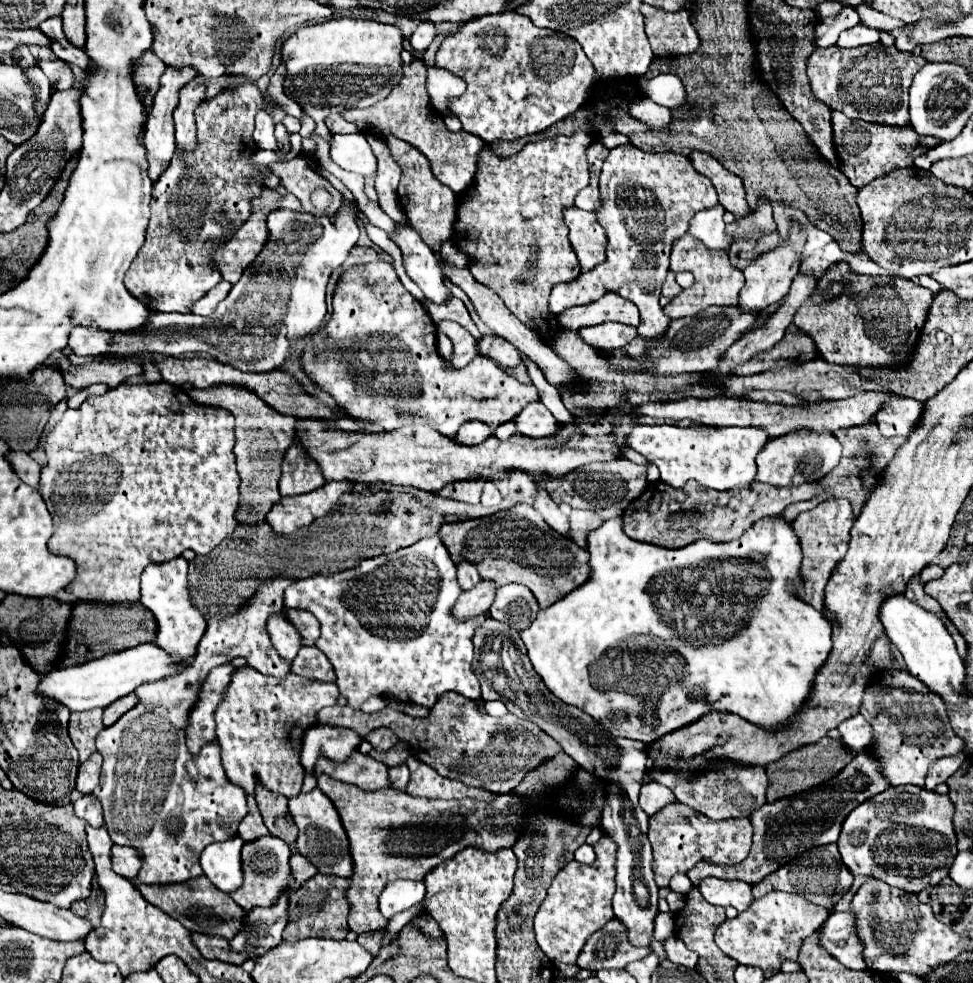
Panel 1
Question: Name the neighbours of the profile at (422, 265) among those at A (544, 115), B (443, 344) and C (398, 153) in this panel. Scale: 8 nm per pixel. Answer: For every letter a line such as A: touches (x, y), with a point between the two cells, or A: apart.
A: apart
B: apart
C: touches (422, 239)

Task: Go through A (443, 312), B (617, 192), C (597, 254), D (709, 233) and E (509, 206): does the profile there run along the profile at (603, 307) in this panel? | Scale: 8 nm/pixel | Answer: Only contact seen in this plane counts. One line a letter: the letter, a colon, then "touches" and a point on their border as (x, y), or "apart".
A: apart
B: touches (605, 293)
C: apart
D: apart
E: touches (558, 323)

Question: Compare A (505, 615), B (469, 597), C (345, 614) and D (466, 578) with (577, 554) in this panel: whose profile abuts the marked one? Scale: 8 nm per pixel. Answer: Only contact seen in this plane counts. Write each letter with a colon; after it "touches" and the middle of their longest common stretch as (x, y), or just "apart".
A: touches (526, 587)
B: touches (490, 580)
C: touches (447, 548)
D: touches (472, 563)

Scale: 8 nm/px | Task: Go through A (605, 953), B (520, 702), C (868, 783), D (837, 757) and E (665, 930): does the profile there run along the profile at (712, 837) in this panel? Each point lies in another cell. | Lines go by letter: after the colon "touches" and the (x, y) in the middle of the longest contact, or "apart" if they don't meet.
A: apart
B: touches (652, 854)
C: touches (728, 864)
D: apart
E: apart

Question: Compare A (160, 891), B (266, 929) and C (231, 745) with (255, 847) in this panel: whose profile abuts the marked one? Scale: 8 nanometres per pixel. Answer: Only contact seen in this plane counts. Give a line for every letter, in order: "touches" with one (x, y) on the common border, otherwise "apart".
A: touches (236, 902)
B: touches (270, 906)
C: touches (257, 838)

